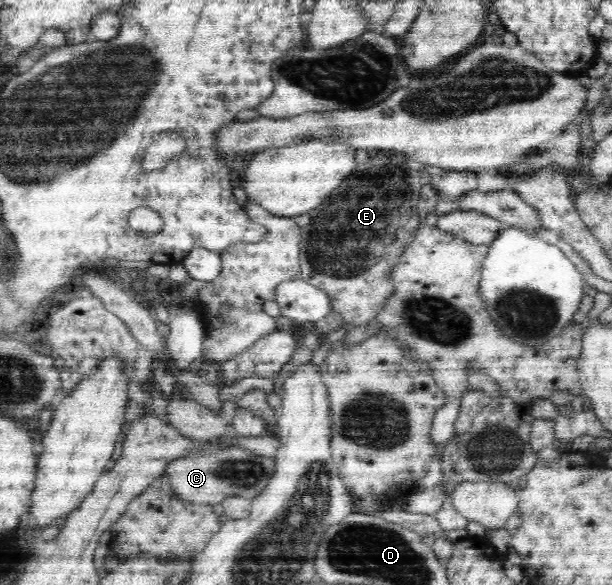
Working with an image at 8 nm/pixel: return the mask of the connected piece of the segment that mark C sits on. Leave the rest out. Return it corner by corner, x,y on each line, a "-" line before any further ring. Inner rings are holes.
226,447
209,453
190,453
185,457
171,460
166,467
172,492
182,501
196,505
212,505
217,508
228,497
254,500
262,492
274,474
275,462
272,458
260,456
242,447

